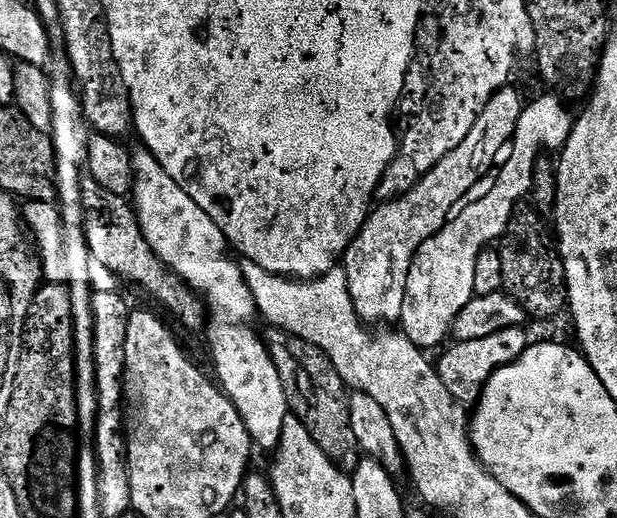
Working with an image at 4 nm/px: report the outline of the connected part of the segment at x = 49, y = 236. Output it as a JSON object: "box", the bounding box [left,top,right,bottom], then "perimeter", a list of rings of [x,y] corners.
{"box":[29,203,118,292],"perimeter":[[[33,203],[30,208],[29,223],[33,226],[33,235],[37,238],[38,249],[41,250],[41,267],[45,270],[45,279],[49,283],[80,285],[94,292],[118,290],[118,276],[96,259],[81,231],[65,224],[57,208],[48,207],[46,203]]]}

